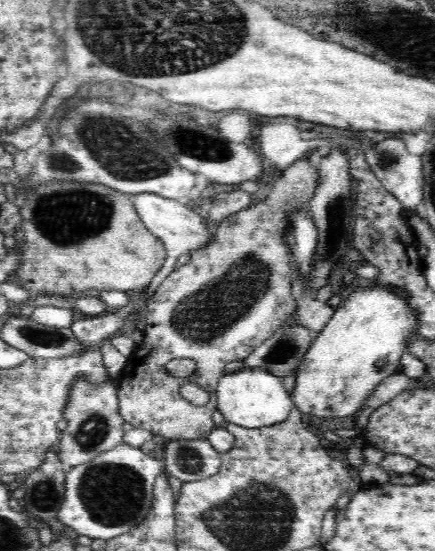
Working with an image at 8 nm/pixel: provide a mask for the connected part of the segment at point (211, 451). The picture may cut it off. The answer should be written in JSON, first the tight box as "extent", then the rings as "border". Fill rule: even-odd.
{"extent":[163,438,221,482],"border":[[[207,438],[170,440],[163,447],[165,471],[181,482],[202,481],[221,469],[220,454]]]}

